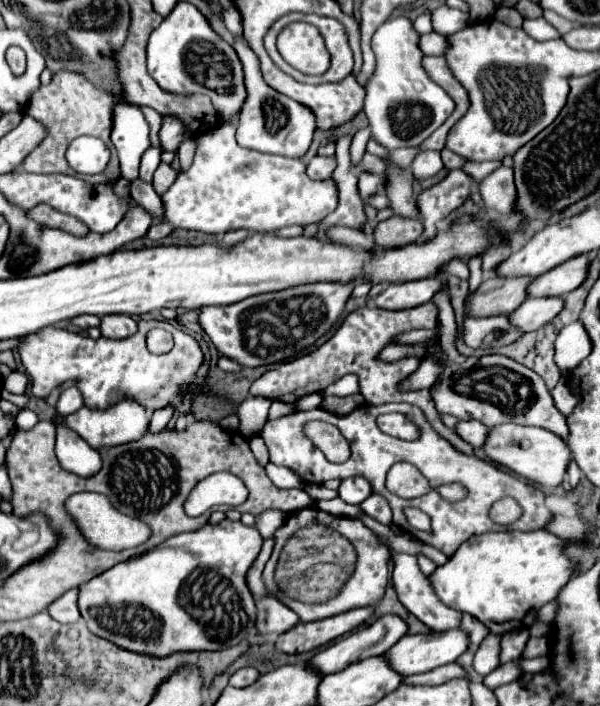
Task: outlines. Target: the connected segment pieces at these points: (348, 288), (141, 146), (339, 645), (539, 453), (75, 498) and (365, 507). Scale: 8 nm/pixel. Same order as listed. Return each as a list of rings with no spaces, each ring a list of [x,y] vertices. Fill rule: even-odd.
[[[313,282],[281,292],[251,296],[229,306],[205,306],[199,316],[199,324],[223,356],[249,368],[267,366],[291,360],[327,334],[339,320],[355,286],[357,282]],[[277,304],[289,304],[289,322],[279,320],[279,312],[275,312]]]
[[[115,104],[111,118],[111,142],[117,148],[121,176],[137,180],[139,160],[149,148],[149,124],[137,106]]]
[[[381,616],[381,618],[377,618],[373,624],[361,628],[361,630],[357,630],[357,632],[351,632],[349,636],[337,640],[335,644],[331,644],[331,646],[327,646],[325,650],[321,650],[319,654],[315,654],[315,656],[307,662],[307,666],[309,666],[309,670],[313,668],[313,672],[321,672],[323,676],[325,676],[325,674],[333,674],[333,672],[337,672],[337,670],[347,668],[347,666],[353,664],[353,662],[361,662],[361,660],[371,658],[371,656],[381,656],[381,654],[387,652],[405,632],[407,632],[407,624],[405,624],[399,616]]]
[[[499,424],[489,428],[487,440],[483,446],[485,454],[491,462],[505,466],[507,470],[515,472],[517,476],[523,476],[531,482],[537,482],[545,488],[555,488],[563,482],[563,474],[567,470],[567,464],[571,462],[571,452],[567,448],[567,442],[555,436],[553,432],[547,432],[543,428],[535,426],[519,426],[519,424]]]
[[[81,492],[81,494],[69,496],[69,500],[65,500],[65,510],[73,518],[79,532],[85,536],[85,540],[91,546],[101,548],[101,550],[121,552],[121,550],[129,550],[129,548],[139,546],[139,542],[145,542],[145,538],[151,538],[149,524],[119,512],[109,502],[107,496],[101,496],[101,494],[95,494],[95,492]]]
[[[371,494],[367,500],[363,500],[363,502],[361,502],[361,510],[363,510],[367,516],[375,518],[377,522],[381,522],[381,524],[385,524],[385,526],[391,524],[391,508],[389,508],[387,500],[385,500],[383,496],[379,496],[379,494]]]

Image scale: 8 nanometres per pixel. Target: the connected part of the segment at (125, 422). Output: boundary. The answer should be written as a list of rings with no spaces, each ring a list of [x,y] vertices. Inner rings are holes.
[[[121,400],[119,404],[115,404],[113,408],[107,408],[105,412],[97,410],[91,412],[89,408],[81,408],[75,414],[65,416],[63,426],[71,428],[73,432],[77,432],[91,448],[101,450],[101,448],[111,448],[111,446],[119,446],[119,444],[129,444],[133,440],[139,440],[145,432],[147,432],[147,424],[149,424],[151,412],[145,408],[139,408],[137,402],[133,400]]]

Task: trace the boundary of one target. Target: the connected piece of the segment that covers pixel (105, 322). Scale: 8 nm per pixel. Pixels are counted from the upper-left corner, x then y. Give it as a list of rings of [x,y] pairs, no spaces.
[[[109,314],[101,318],[99,330],[105,338],[127,338],[137,330],[137,322],[127,314]]]

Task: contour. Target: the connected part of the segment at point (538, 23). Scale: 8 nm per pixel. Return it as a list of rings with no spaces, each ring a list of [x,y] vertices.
[[[543,16],[541,18],[535,18],[535,20],[525,20],[523,24],[523,30],[535,38],[535,40],[553,40],[553,38],[559,38],[561,34],[557,32],[557,28],[553,28]]]

